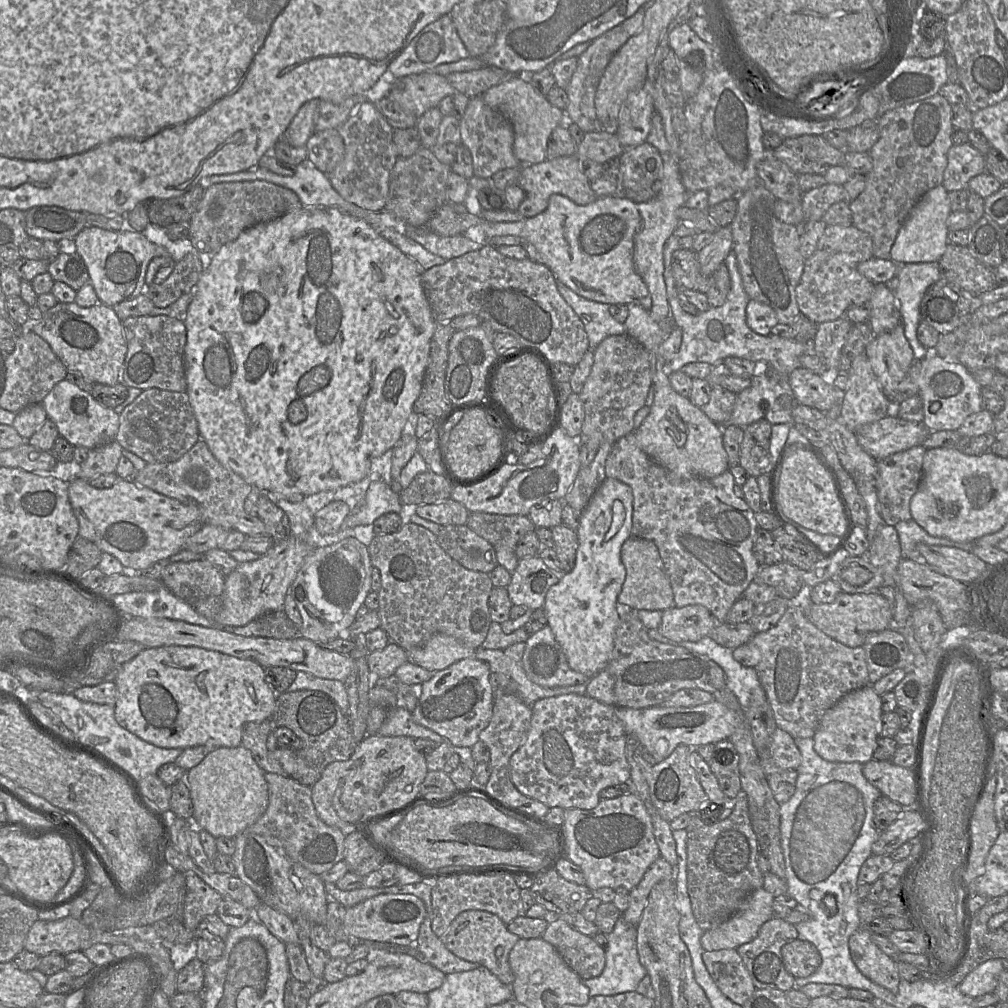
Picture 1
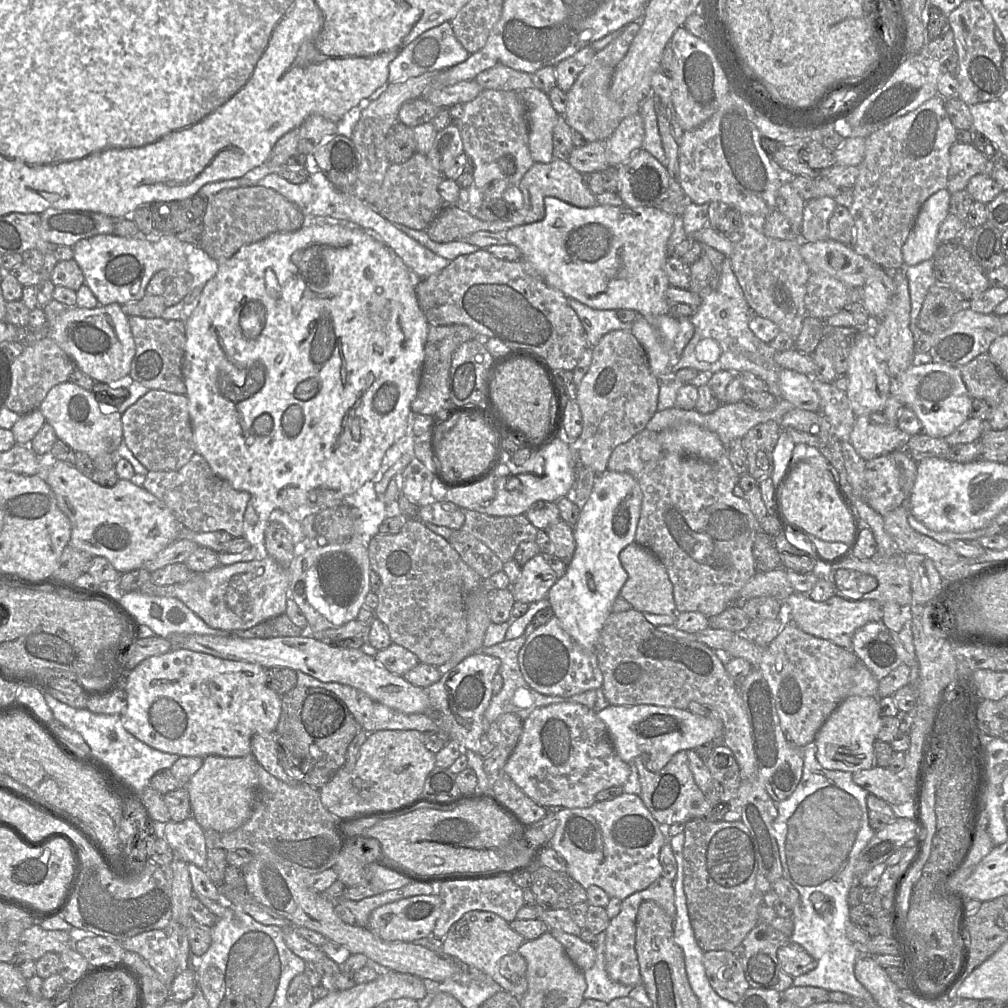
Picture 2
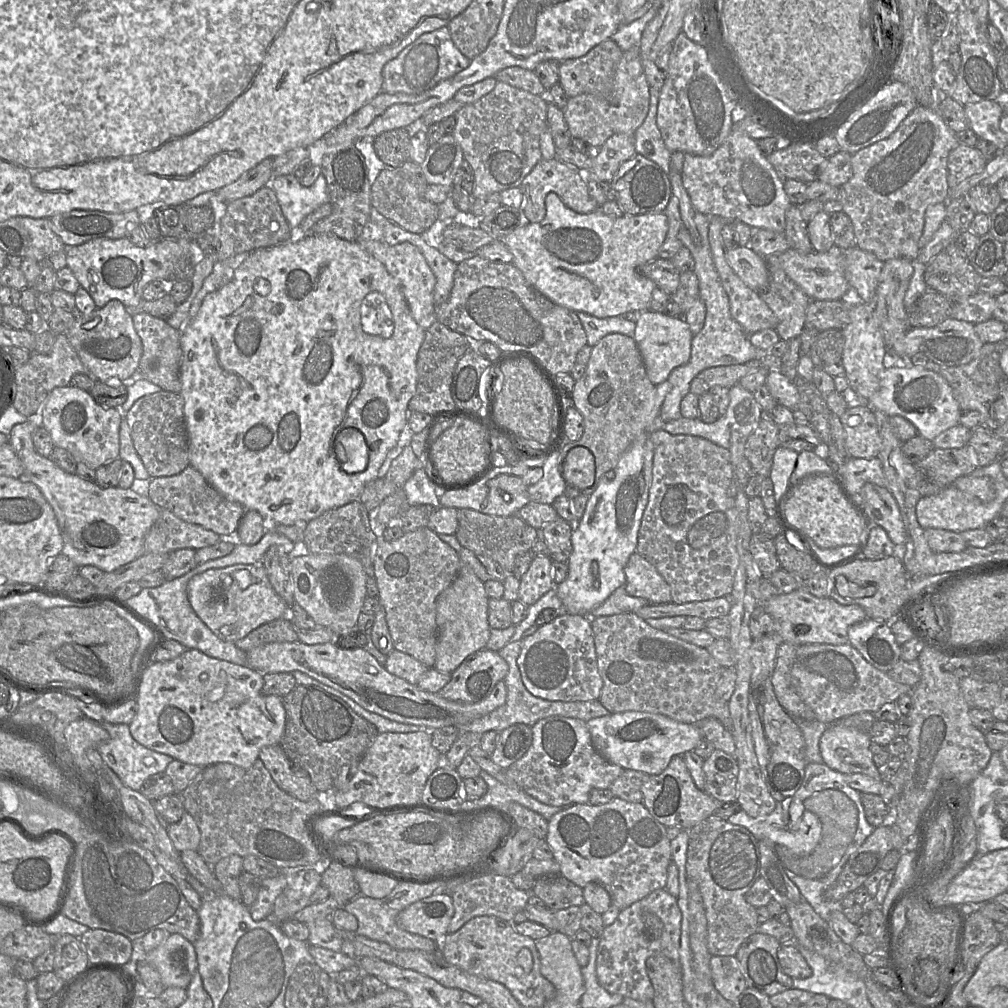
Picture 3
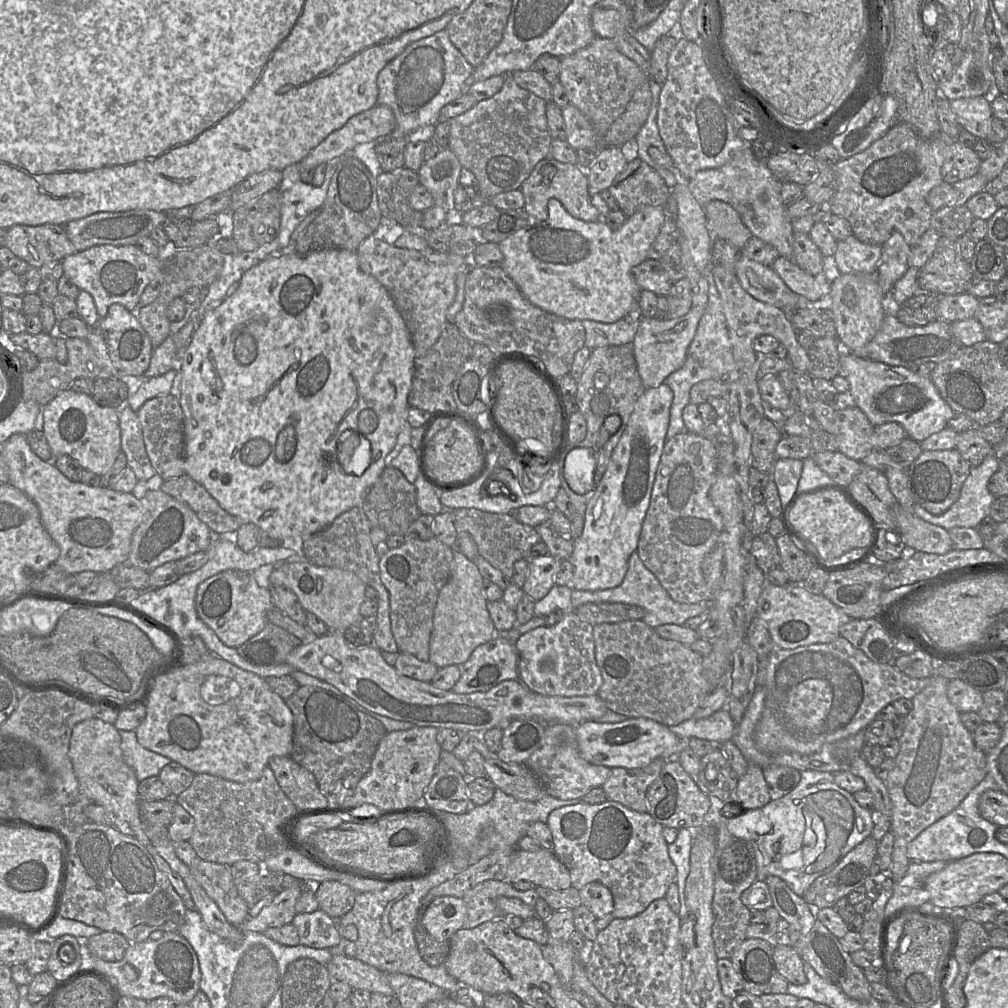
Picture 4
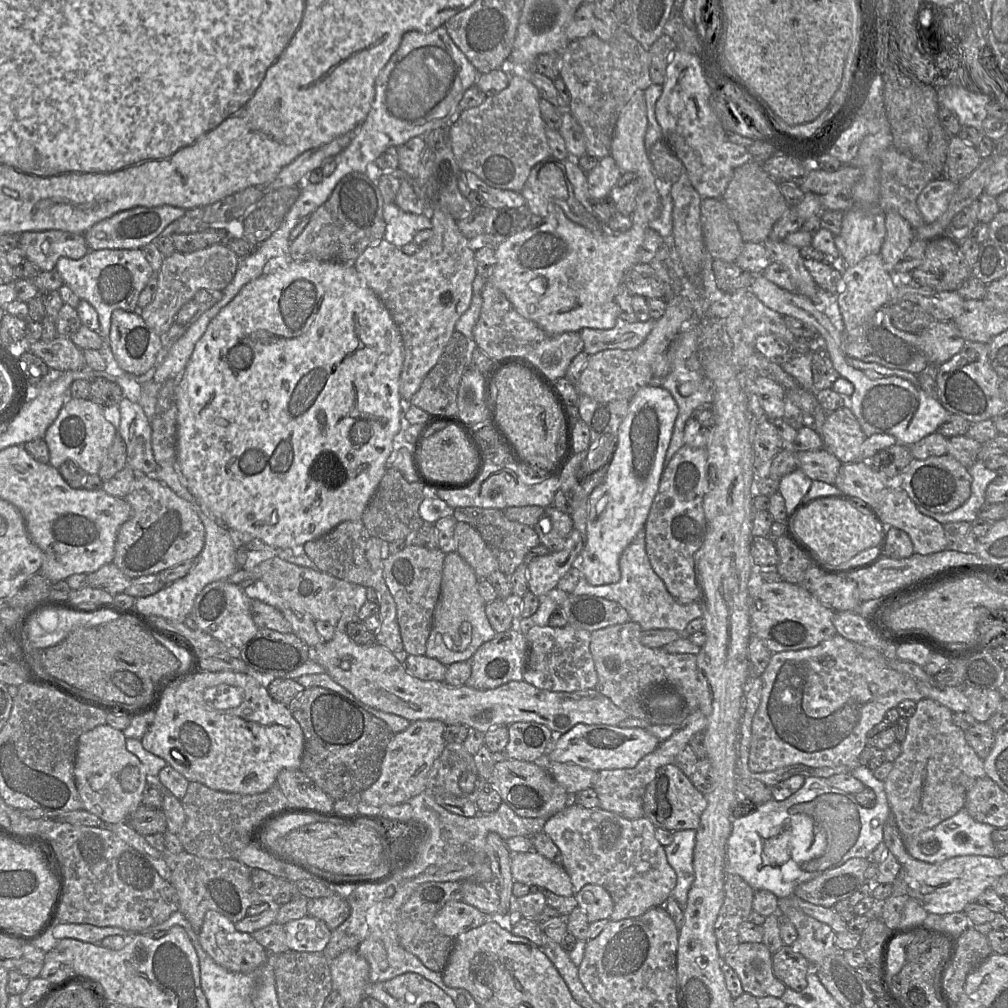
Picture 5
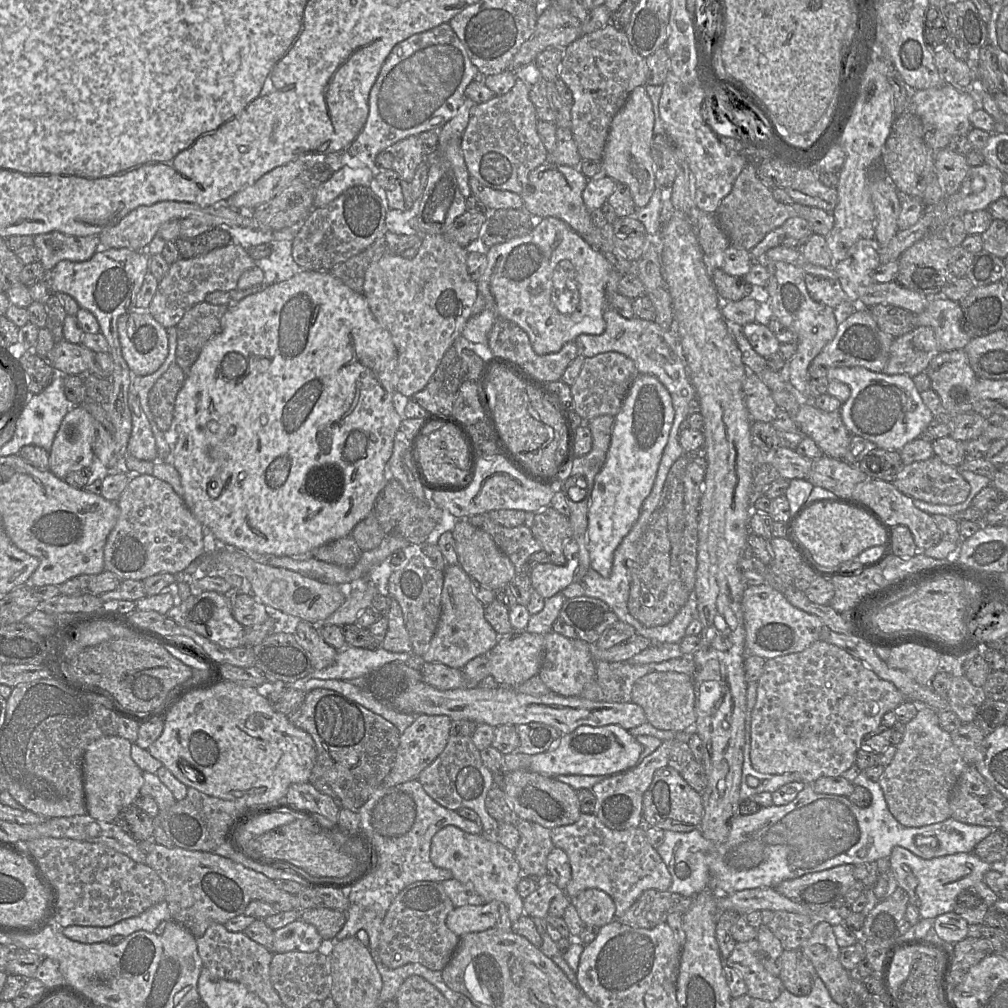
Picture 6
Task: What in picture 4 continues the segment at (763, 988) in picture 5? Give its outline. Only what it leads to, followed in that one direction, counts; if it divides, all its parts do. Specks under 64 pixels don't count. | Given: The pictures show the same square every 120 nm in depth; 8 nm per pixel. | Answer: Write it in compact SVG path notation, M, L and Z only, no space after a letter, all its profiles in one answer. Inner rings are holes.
M745 939L730 957L742 976L744 990L760 997L786 994L789 982L779 974L774 960L774 947L762 939Z

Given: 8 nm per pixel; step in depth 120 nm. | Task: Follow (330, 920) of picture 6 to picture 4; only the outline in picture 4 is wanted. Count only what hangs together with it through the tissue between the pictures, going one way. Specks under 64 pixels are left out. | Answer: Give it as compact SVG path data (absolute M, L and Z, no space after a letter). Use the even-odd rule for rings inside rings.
M327 880L315 886L319 909L334 920L339 920L353 908L356 894L351 887L336 880Z

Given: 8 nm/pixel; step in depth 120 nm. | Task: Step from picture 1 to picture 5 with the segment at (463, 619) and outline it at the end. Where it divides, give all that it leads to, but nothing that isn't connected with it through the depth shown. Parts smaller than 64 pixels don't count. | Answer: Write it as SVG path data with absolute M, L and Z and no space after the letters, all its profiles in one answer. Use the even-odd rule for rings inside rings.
M407 545L403 550L388 556L383 561L383 577L396 604L403 650L409 655L426 654L433 614L440 595L445 556L440 548L426 549Z

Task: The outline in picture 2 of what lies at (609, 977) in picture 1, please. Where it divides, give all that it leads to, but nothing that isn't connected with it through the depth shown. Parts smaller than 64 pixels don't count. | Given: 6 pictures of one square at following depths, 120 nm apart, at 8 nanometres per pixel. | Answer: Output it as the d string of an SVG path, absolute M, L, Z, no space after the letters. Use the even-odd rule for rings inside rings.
M605 930L596 935L595 963L583 973L587 984L583 994L584 1000L595 999L608 1003L615 998L627 997L634 988L634 986L623 985L609 978L605 969L605 938Z

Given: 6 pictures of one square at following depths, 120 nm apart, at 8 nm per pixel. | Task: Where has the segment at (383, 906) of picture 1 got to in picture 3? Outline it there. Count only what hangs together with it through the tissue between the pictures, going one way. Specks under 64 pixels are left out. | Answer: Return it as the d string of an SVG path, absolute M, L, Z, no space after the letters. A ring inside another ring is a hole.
M437 893L401 911L397 916L397 924L407 932L441 942L448 934L454 911L451 896L448 893Z

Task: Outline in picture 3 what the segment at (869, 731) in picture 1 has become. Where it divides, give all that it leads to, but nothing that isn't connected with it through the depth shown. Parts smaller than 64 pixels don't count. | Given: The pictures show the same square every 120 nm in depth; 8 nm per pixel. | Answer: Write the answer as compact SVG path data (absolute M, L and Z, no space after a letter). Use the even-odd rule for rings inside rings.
M830 724L820 738L823 763L843 774L863 774L881 780L870 751L869 732L841 725Z

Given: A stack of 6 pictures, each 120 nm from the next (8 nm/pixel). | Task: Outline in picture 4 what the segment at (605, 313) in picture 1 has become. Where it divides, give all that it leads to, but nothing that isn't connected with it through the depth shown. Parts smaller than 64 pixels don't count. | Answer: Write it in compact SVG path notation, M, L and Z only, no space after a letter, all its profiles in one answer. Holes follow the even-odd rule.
M620 319L613 323L582 320L585 329L585 346L595 349L602 346L620 346L632 344L639 327L639 321L628 323Z

